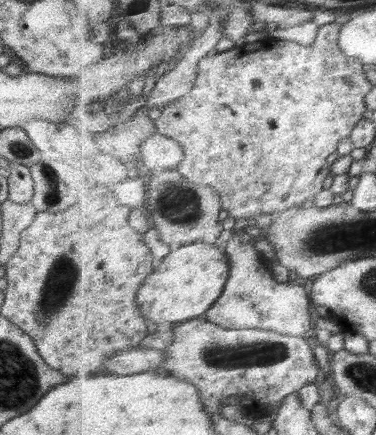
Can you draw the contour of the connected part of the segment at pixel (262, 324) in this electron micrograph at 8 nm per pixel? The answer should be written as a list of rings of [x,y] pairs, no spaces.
[[[249,232],[236,234],[227,245],[231,259],[232,273],[226,290],[221,299],[205,318],[219,326],[233,329],[267,329],[288,335],[304,336],[313,331],[311,322],[311,301],[309,292],[303,282],[284,283],[275,278],[274,272],[268,267],[268,261],[255,244]]]

